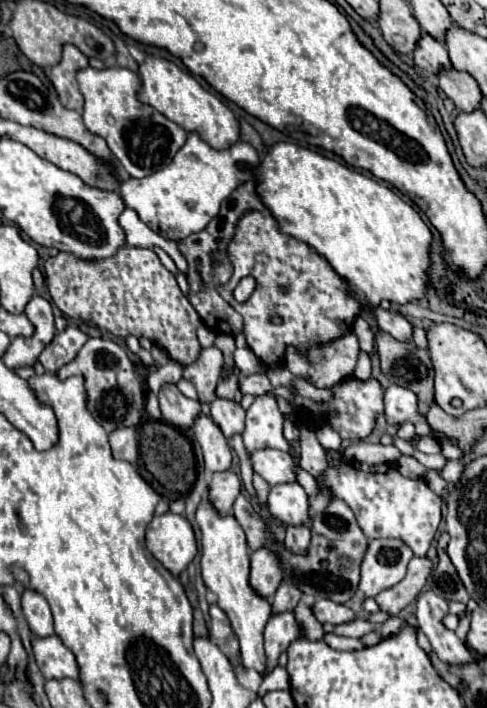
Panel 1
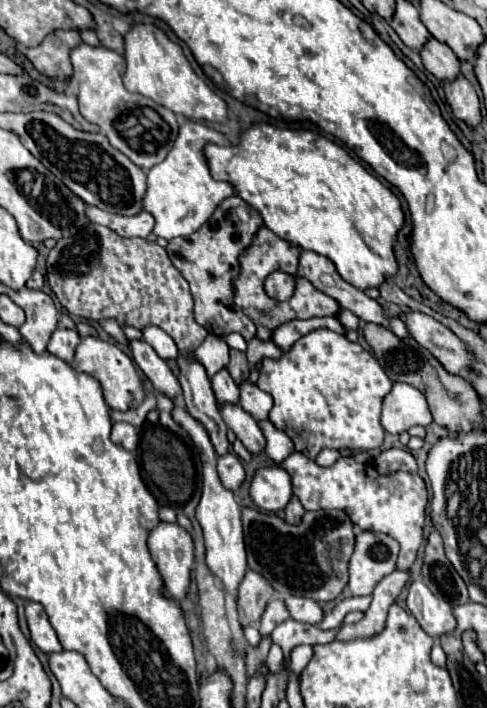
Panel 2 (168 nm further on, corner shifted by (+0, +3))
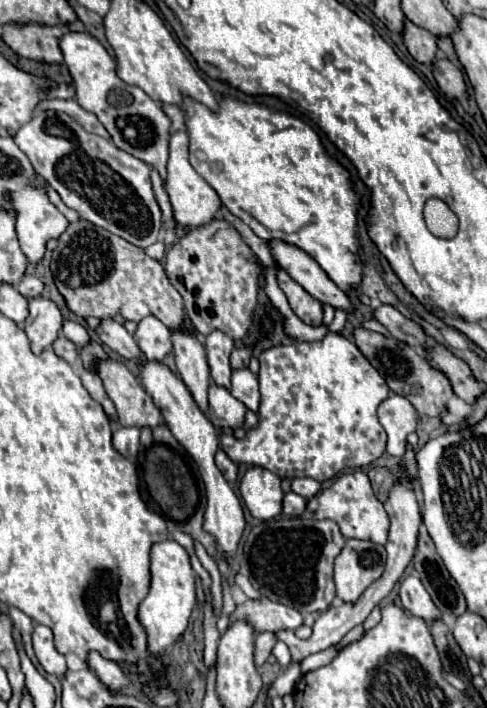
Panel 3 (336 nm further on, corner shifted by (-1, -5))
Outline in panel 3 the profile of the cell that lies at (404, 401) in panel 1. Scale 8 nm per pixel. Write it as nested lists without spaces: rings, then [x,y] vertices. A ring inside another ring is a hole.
[[[389,394],[377,410],[379,422],[385,428],[389,440],[387,440],[387,452],[391,456],[403,456],[407,450],[407,436],[415,432],[419,416],[411,402],[403,396]]]

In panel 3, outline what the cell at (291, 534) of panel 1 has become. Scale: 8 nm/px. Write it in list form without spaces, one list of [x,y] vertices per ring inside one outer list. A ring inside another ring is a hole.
[[[287,492],[283,496],[283,514],[287,516],[301,516],[303,510],[305,510],[305,504],[307,500],[295,492]]]

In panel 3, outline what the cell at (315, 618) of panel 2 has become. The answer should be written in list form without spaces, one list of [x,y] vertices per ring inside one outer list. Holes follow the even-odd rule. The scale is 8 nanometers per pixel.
[[[263,596],[257,600],[247,600],[243,604],[237,604],[229,620],[231,622],[241,620],[241,622],[251,624],[255,634],[295,630],[303,624],[303,616],[295,608],[283,606],[279,602],[271,602],[269,598],[263,598]]]

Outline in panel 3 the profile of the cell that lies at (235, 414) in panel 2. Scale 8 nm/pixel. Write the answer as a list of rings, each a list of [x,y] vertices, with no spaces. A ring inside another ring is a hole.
[[[213,380],[209,384],[209,410],[207,416],[211,420],[211,424],[215,428],[219,426],[229,426],[229,428],[237,428],[243,426],[243,418],[245,418],[245,404],[235,400],[235,396],[231,396],[231,392],[223,386],[217,386]]]

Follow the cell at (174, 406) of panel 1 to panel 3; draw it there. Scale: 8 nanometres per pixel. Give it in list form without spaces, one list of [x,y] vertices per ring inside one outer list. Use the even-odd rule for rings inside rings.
[[[101,318],[101,324],[95,328],[95,334],[99,336],[99,340],[105,346],[109,346],[113,352],[117,352],[129,360],[139,360],[143,356],[139,346],[135,344],[133,336],[113,318]]]

